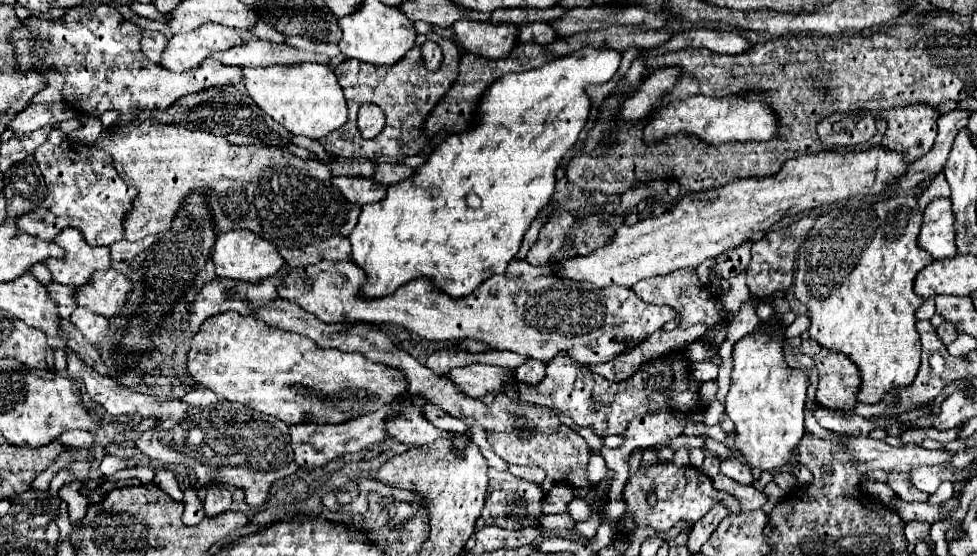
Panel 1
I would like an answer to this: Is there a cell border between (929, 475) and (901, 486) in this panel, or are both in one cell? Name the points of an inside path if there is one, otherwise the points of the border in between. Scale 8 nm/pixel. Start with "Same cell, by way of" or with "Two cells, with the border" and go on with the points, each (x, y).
Two cells, with the border (909, 475), (910, 484), (912, 486), (915, 486), (918, 490), (921, 490), (922, 492), (926, 492), (926, 494), (931, 495)

